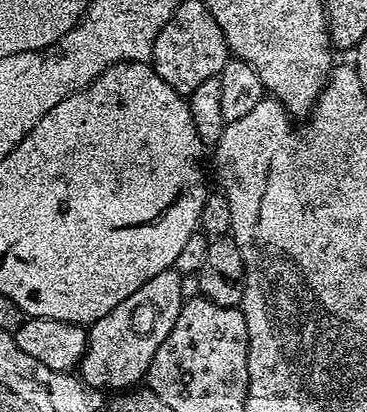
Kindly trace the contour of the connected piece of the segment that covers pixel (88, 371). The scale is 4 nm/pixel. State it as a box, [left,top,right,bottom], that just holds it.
[79,270,183,390]

